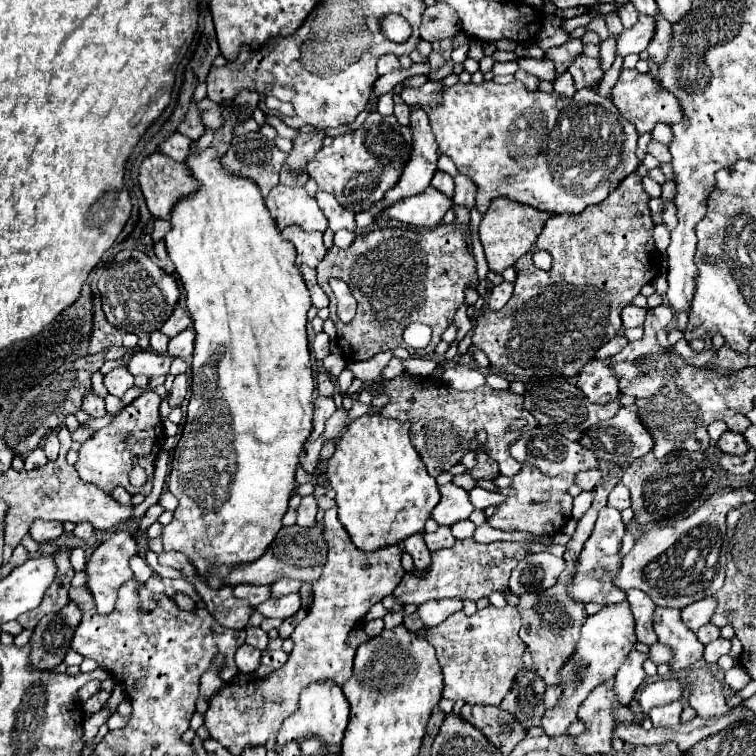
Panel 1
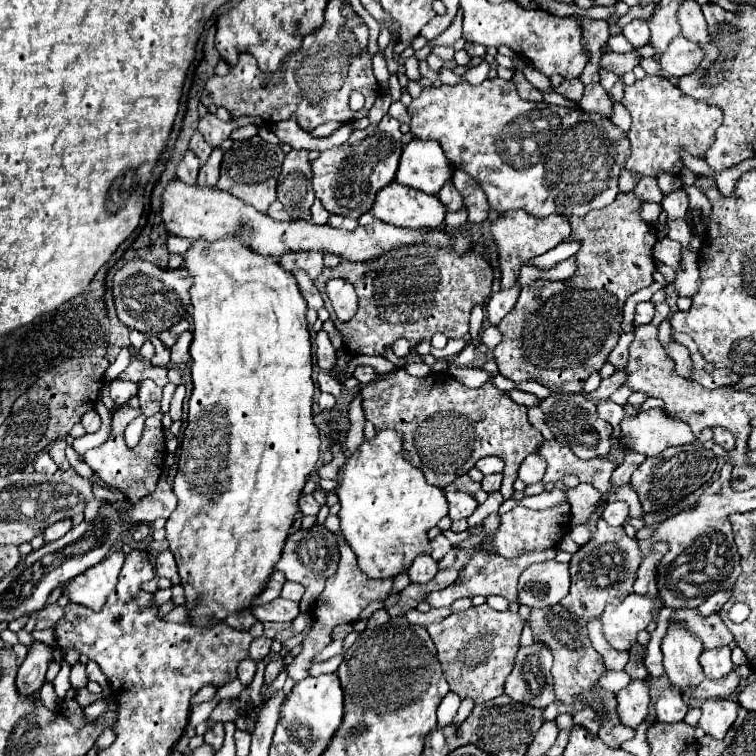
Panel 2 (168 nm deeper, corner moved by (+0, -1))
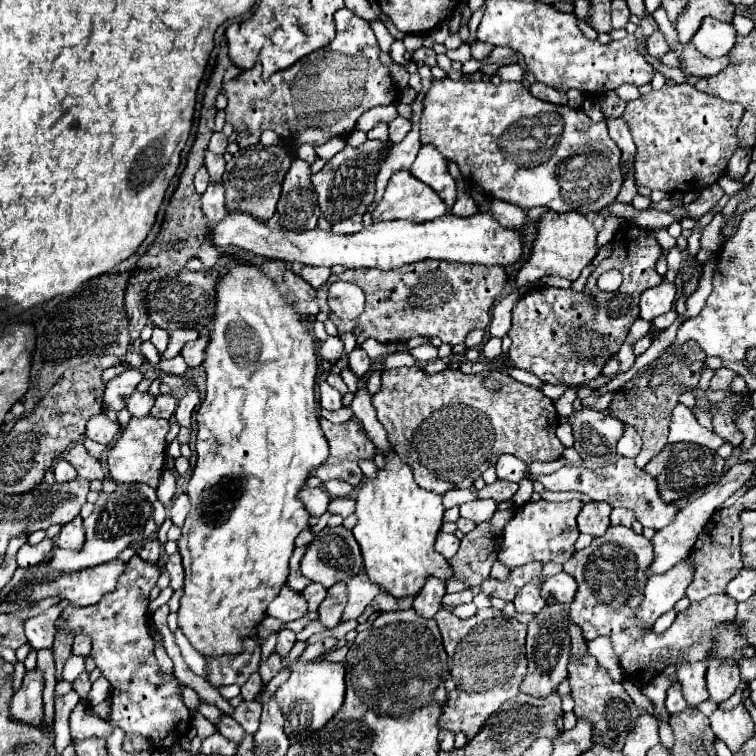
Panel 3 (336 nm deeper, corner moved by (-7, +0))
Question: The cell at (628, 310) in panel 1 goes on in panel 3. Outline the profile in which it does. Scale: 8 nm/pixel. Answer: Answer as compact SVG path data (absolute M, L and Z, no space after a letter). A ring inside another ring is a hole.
M666 280L660 286L646 290L640 296L640 318L652 322L662 312L670 312L674 306L674 294L676 294L674 284Z

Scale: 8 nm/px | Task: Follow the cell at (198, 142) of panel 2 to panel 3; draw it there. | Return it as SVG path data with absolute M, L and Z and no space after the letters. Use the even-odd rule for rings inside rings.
M206 150L204 154L204 166L208 168L208 174L210 174L210 180L212 182L220 182L222 174L224 174L224 158L220 154L214 154L210 150Z

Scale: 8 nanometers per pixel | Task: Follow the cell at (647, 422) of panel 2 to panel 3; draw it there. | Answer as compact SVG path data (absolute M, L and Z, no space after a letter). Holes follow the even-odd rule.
M678 404L670 416L668 444L678 444L678 442L692 442L692 444L700 444L700 446L706 446L712 450L718 450L724 444L724 440L720 436L702 428L696 422L692 410L686 408L684 404Z

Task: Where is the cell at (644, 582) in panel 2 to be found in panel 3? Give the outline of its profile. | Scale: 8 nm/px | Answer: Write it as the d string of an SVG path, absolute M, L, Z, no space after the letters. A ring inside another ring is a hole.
M734 464L712 490L708 490L706 494L702 494L700 498L696 498L694 502L690 502L686 508L682 508L668 526L664 526L662 530L656 530L656 534L652 538L654 560L652 560L650 568L646 570L646 576L664 574L672 566L676 566L680 560L684 560L690 554L690 550L692 550L692 546L696 542L696 536L700 534L700 530L704 528L704 524L710 520L710 516L718 510L718 506L724 500L728 500L736 490L740 490L740 486L744 486L748 482L748 476L752 476L752 466L750 464Z

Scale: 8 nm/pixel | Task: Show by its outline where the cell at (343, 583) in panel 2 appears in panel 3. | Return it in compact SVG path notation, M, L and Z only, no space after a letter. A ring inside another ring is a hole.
M360 570L360 574L352 576L352 580L344 580L344 584L346 584L346 592L348 592L348 604L340 618L342 622L356 620L364 612L364 608L382 592L382 588L378 584L368 580L364 570Z

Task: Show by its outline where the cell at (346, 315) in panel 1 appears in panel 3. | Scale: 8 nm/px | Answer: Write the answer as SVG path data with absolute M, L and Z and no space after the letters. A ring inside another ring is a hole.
M336 280L330 284L328 306L342 320L354 320L364 312L364 292L356 284Z

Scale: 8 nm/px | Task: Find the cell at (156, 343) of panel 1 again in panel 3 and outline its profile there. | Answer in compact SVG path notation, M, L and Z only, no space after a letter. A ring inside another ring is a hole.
M178 354L176 358L172 358L172 360L166 360L166 358L162 358L160 360L160 364L158 364L158 368L160 368L160 372L164 372L164 374L176 374L176 376L182 376L184 372L186 372L186 362L184 362L184 358Z

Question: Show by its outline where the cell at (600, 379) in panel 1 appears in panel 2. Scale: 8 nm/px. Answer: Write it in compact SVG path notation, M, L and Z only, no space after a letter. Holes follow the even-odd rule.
M603 399L603 401L599 401L599 405L597 405L597 413L599 413L601 419L605 419L605 421L611 423L611 427L613 427L613 439L619 439L619 437L621 437L621 427L619 427L619 423L623 421L623 415L625 415L625 413L623 413L623 407Z

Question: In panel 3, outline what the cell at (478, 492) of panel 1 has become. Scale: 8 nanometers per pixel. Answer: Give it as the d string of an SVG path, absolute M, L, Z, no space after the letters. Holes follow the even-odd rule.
M472 486L472 488L464 488L464 490L458 490L458 488L454 488L454 490L450 490L450 492L446 492L444 494L444 508L452 508L452 506L460 506L460 504L464 504L464 502L470 502L470 500L476 500L476 488Z

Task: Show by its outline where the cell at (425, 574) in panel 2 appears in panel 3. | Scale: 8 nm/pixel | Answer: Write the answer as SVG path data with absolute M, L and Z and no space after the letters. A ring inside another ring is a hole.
M428 576L424 588L414 598L414 610L424 618L434 618L434 614L442 608L442 596L444 596L444 580L436 576Z

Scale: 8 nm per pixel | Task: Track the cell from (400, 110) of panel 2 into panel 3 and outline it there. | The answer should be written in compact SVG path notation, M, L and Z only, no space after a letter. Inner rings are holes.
M398 116L398 118L392 120L388 126L390 126L390 140L392 140L392 144L398 144L398 142L410 132L412 122L406 120L406 118L402 118L402 116Z

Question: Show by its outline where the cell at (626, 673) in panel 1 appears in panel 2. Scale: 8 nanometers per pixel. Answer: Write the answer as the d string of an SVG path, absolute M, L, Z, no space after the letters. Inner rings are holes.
M631 681L629 687L617 693L617 701L619 701L617 711L621 723L631 729L637 729L637 725L647 717L649 685L645 681Z

